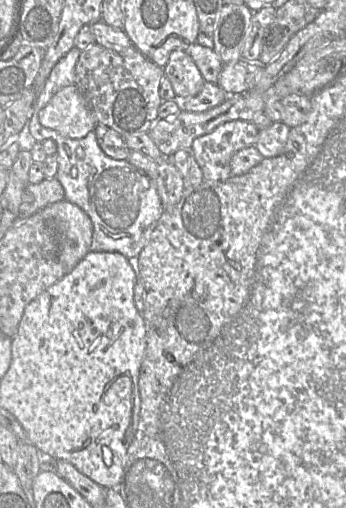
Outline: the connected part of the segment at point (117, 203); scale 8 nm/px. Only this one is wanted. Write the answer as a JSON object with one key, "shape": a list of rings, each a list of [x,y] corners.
{"shape":[[[72,48],[53,67],[35,99],[27,130],[35,142],[51,139],[56,143],[58,168],[55,178],[64,188],[65,200],[80,207],[92,221],[90,251],[117,252],[128,259],[138,258],[164,211],[154,181],[127,160],[108,157],[100,148],[94,131],[81,139],[72,139],[42,126],[39,121],[40,110],[51,98],[62,88],[74,85],[80,53],[79,49]]]}

